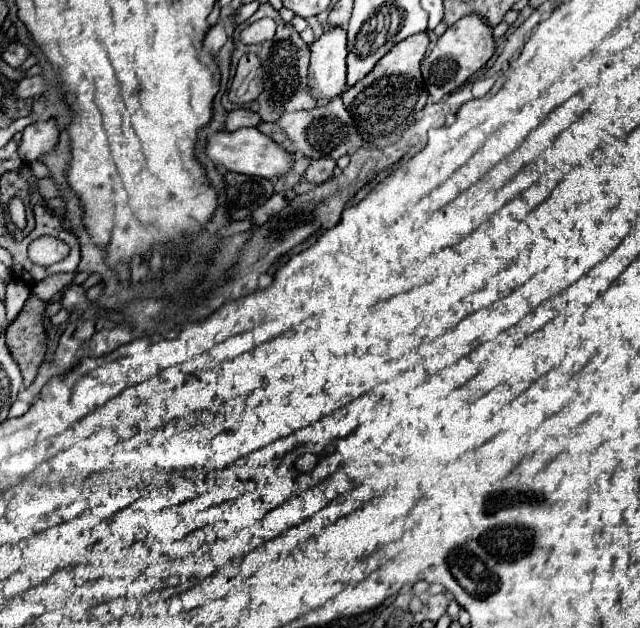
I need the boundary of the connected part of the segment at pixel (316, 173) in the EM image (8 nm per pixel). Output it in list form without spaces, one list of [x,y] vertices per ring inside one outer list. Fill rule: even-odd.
[[[317,159],[311,161],[311,165],[305,171],[305,179],[311,183],[323,183],[327,179],[333,177],[333,169],[335,169],[335,161],[333,159]]]

